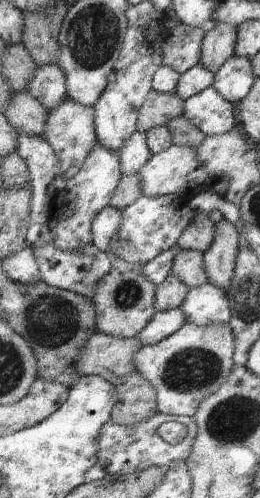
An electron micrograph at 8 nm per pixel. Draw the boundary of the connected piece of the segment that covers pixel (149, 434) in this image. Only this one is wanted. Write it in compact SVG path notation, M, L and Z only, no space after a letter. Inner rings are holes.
M158 412L155 416L145 422L137 423L135 426L125 426L112 421L106 422L99 431L97 437L98 453L97 462L106 470L108 474L133 475L135 472L142 472L149 467L165 467L169 469L174 463L185 462L193 450L193 441L197 434L197 425L193 417L169 416ZM181 420L188 429L184 443L180 445L169 444L159 436L158 428L165 421Z

